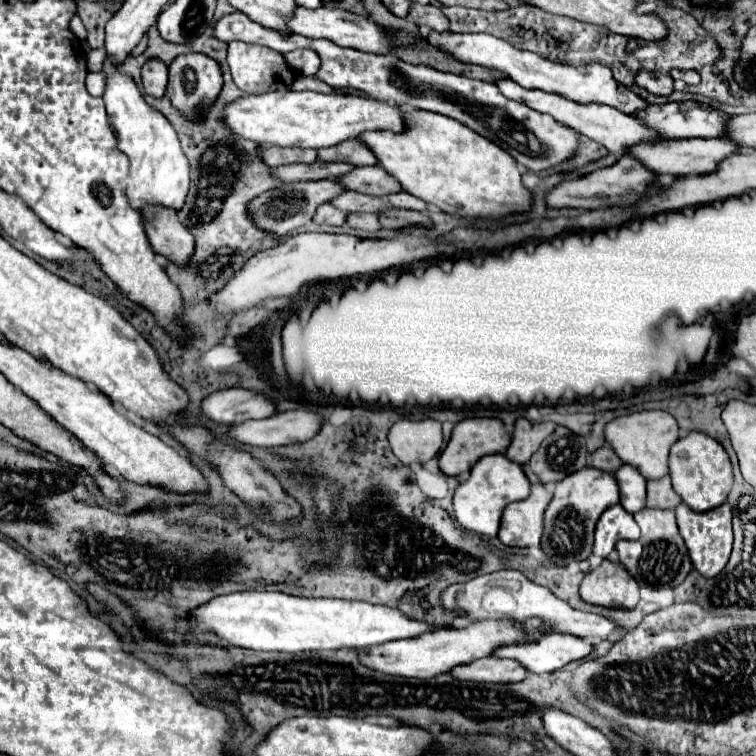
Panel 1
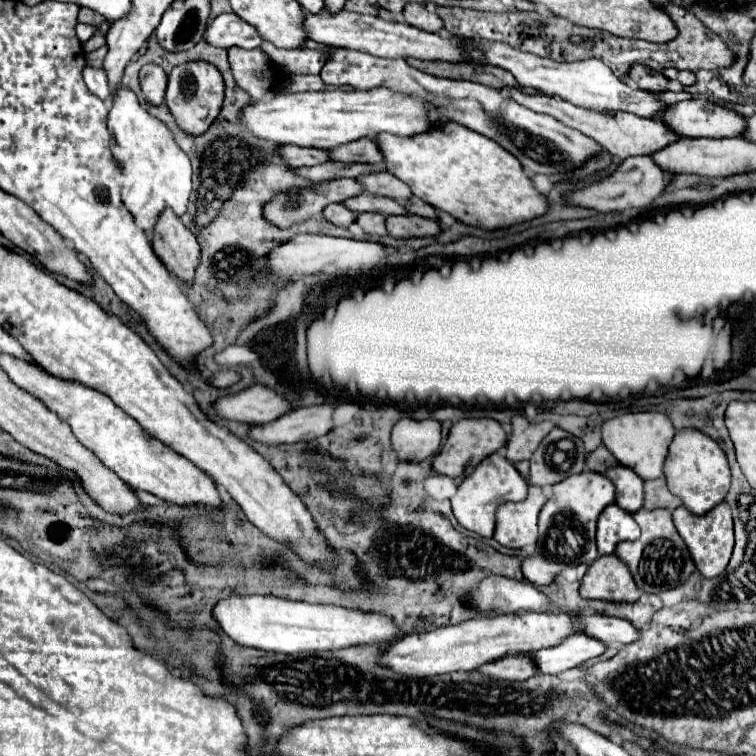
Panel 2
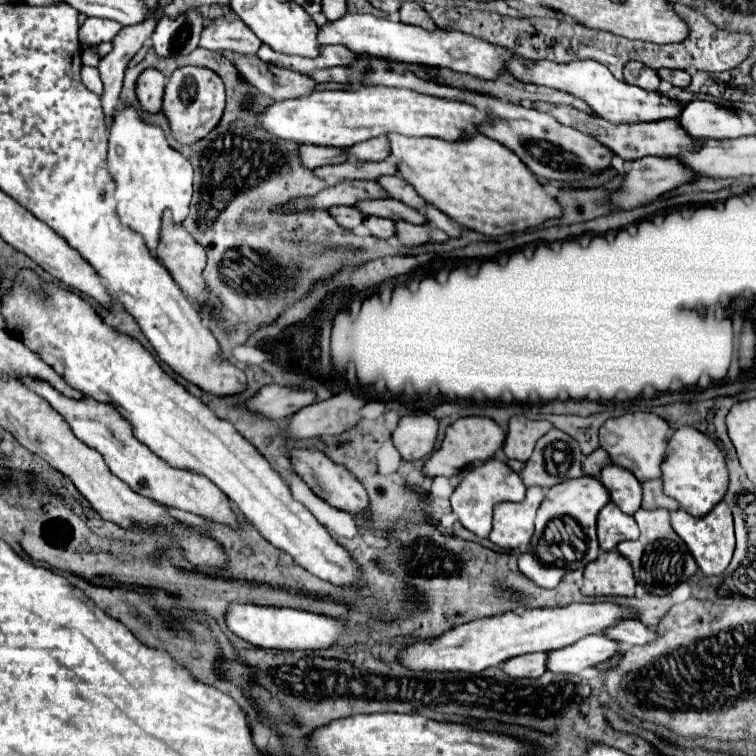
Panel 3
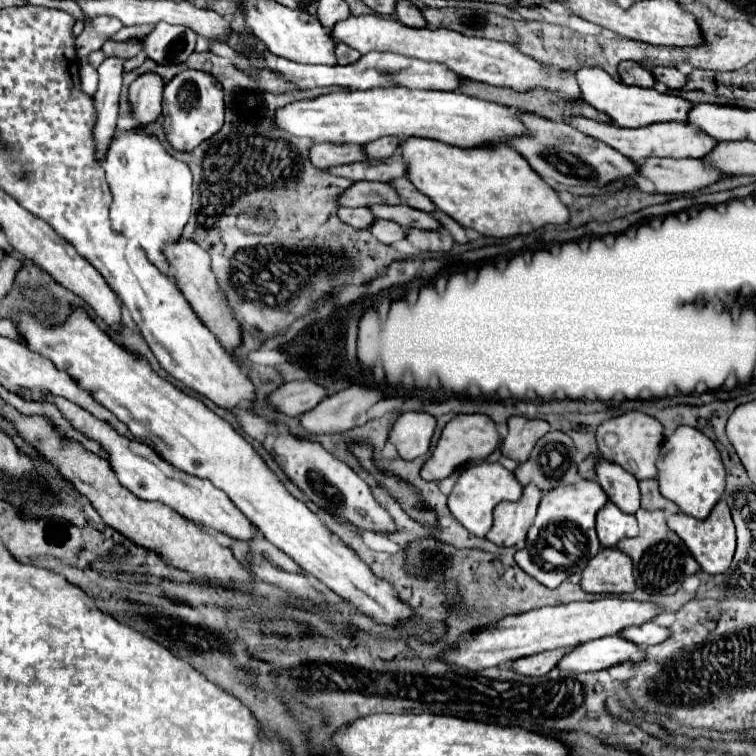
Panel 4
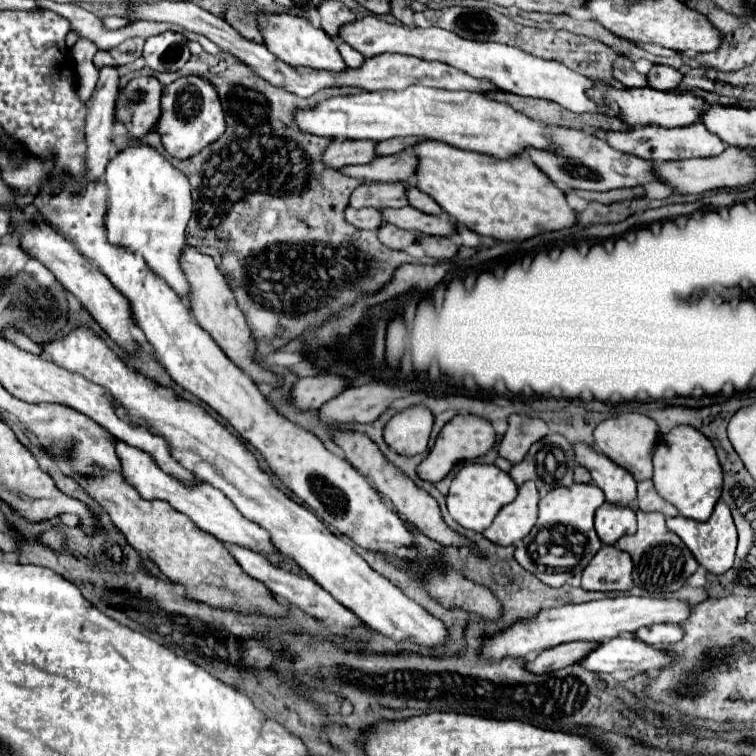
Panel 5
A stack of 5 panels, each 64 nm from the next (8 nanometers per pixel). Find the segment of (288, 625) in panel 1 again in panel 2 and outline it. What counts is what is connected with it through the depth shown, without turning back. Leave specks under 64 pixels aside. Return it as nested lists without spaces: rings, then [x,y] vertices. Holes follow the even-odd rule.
[[[230,596],[214,606],[214,618],[220,622],[222,630],[238,644],[296,654],[306,650],[340,650],[356,644],[370,644],[382,640],[394,640],[398,636],[398,628],[386,616],[348,610],[342,606],[330,604],[306,604],[292,602],[284,598],[272,596]]]

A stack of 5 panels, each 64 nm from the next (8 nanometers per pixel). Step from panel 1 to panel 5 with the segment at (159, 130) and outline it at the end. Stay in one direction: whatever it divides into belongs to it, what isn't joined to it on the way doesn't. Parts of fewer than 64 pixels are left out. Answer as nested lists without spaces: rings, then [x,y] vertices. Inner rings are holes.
[[[140,144],[110,160],[106,168],[106,184],[110,190],[106,216],[110,244],[124,246],[140,254],[146,268],[166,280],[166,284],[170,284],[170,288],[190,308],[190,282],[180,266],[180,256],[186,248],[186,224],[192,214],[188,178],[154,148]]]

